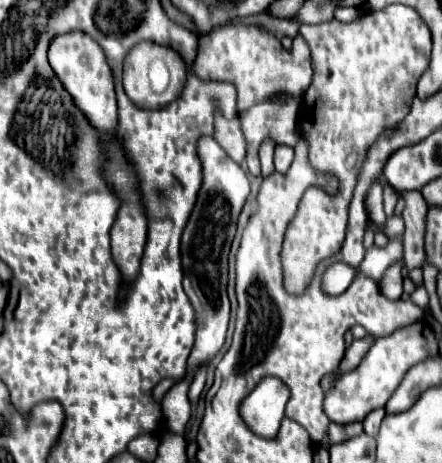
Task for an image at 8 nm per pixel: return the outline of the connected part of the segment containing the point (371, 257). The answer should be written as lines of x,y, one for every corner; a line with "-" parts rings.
392,238
384,248
372,246
370,250
366,250
366,258
362,262
362,272
368,278
382,280
388,266
392,266
396,260
402,258
402,252
404,252
402,242
398,238

